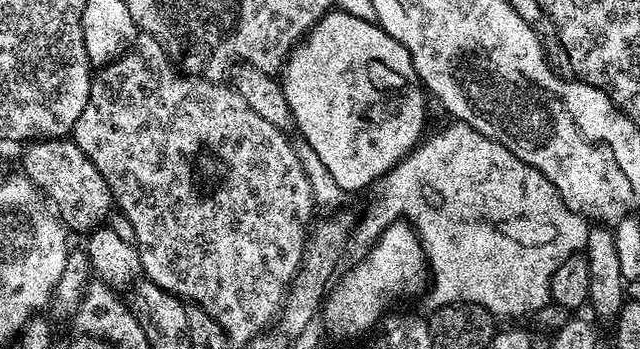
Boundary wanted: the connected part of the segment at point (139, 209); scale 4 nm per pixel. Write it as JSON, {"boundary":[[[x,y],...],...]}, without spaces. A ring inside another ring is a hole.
{"boundary":[[[141,33],[128,53],[107,63],[101,69],[104,71],[101,74],[99,71],[93,77],[86,108],[82,108],[82,116],[78,116],[70,137],[78,144],[78,148],[82,148],[82,152],[86,152],[94,168],[102,172],[112,193],[113,203],[118,210],[120,206],[124,213],[124,218],[132,229],[131,237],[140,251],[141,271],[147,281],[158,284],[177,298],[201,306],[210,317],[220,314],[220,306],[252,306],[252,314],[256,314],[260,306],[283,306],[288,287],[300,271],[304,247],[308,245],[310,227],[314,222],[312,213],[316,210],[318,194],[314,189],[313,179],[312,182],[308,179],[295,148],[288,143],[289,135],[285,131],[274,128],[274,124],[269,124],[267,120],[262,120],[262,116],[258,116],[258,112],[254,112],[254,108],[250,108],[250,104],[246,104],[246,100],[242,100],[242,96],[238,96],[231,85],[223,81],[211,82],[209,78],[193,76],[188,72],[179,74],[172,67],[164,50],[167,50],[165,43],[150,34]]]}

